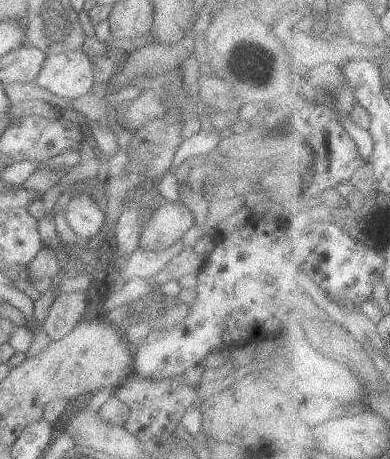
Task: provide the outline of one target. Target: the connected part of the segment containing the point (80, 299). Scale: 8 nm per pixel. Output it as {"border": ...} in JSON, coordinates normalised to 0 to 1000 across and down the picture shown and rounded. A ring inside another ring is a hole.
{"border":[[[221,634],[144,638],[110,719],[131,743],[167,736],[213,697],[223,675],[223,641]]]}

